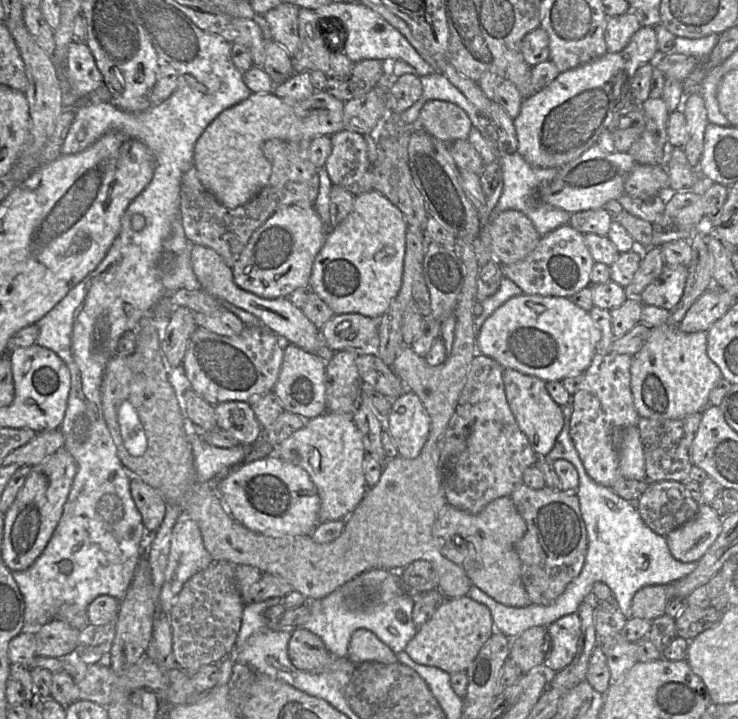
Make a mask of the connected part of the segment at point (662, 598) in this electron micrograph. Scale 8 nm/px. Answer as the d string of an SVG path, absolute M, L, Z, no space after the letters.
M670 584L645 586L632 599L631 617L652 621L665 614L672 598L673 586Z

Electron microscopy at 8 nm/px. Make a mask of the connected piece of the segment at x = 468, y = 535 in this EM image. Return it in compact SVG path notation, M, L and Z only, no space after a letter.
M504 496L491 501L477 514L471 514L447 504L440 511L432 533L440 553L460 566L473 586L482 590L498 603L511 607L525 607L531 602L522 582L521 561L515 550L515 545L526 531L526 523L511 497Z

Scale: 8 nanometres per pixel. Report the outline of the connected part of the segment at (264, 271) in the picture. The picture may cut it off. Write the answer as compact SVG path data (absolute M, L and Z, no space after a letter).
M314 207L280 208L252 234L239 259L233 264L232 273L236 285L267 299L288 297L297 288L309 285L314 259L323 247L329 230Z

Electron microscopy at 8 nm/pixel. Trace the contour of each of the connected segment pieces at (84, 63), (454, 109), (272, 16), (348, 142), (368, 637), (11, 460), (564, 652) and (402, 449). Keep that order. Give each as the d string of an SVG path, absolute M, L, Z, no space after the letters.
M72 41L69 44L65 71L68 94L63 89L64 110L87 99L104 85L103 76L87 43Z
M431 100L424 104L415 123L443 142L468 139L472 122L458 105L443 100Z
M281 3L264 14L272 40L281 45L292 59L299 48L298 10L294 4Z
M342 130L330 137L332 152L324 167L332 183L354 196L374 190L372 164L364 135Z
M358 629L351 635L347 658L353 663L393 664L398 662L396 653L373 632L366 629Z
M59 429L37 433L31 441L13 450L2 466L17 464L32 467L63 448L64 442L65 438Z
M577 613L568 614L547 627L550 652L544 665L554 672L561 671L572 663L581 637L581 620Z
M407 389L392 400L391 411L384 424L384 431L390 434L399 456L414 459L428 439L431 419L419 397Z

